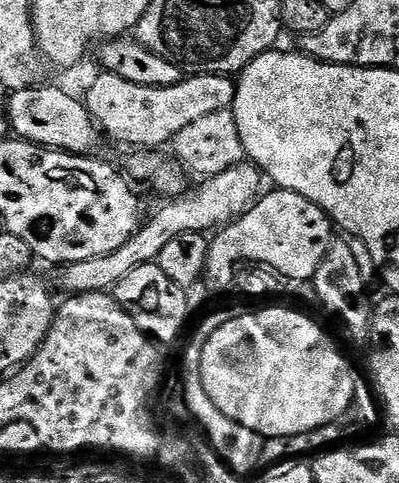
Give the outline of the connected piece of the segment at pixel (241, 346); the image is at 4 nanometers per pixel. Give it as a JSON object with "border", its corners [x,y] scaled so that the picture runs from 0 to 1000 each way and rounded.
{"border":[[[649,640],[642,648],[609,648],[602,656],[581,654],[554,677],[544,677],[544,685],[534,685],[534,694],[524,694],[524,702],[509,712],[499,766],[514,810],[524,810],[524,826],[534,826],[534,834],[544,834],[544,843],[554,843],[554,851],[564,851],[564,859],[574,859],[574,867],[604,876],[604,884],[624,884],[624,892],[644,892],[664,909],[732,905],[817,880],[842,878],[852,867],[867,865],[870,847],[885,834],[895,803],[895,791],[890,791],[887,776],[880,774],[877,760],[870,758],[867,743],[850,733],[847,718],[820,700],[817,685],[784,658],[767,656],[764,650],[747,648],[739,640]]]}

